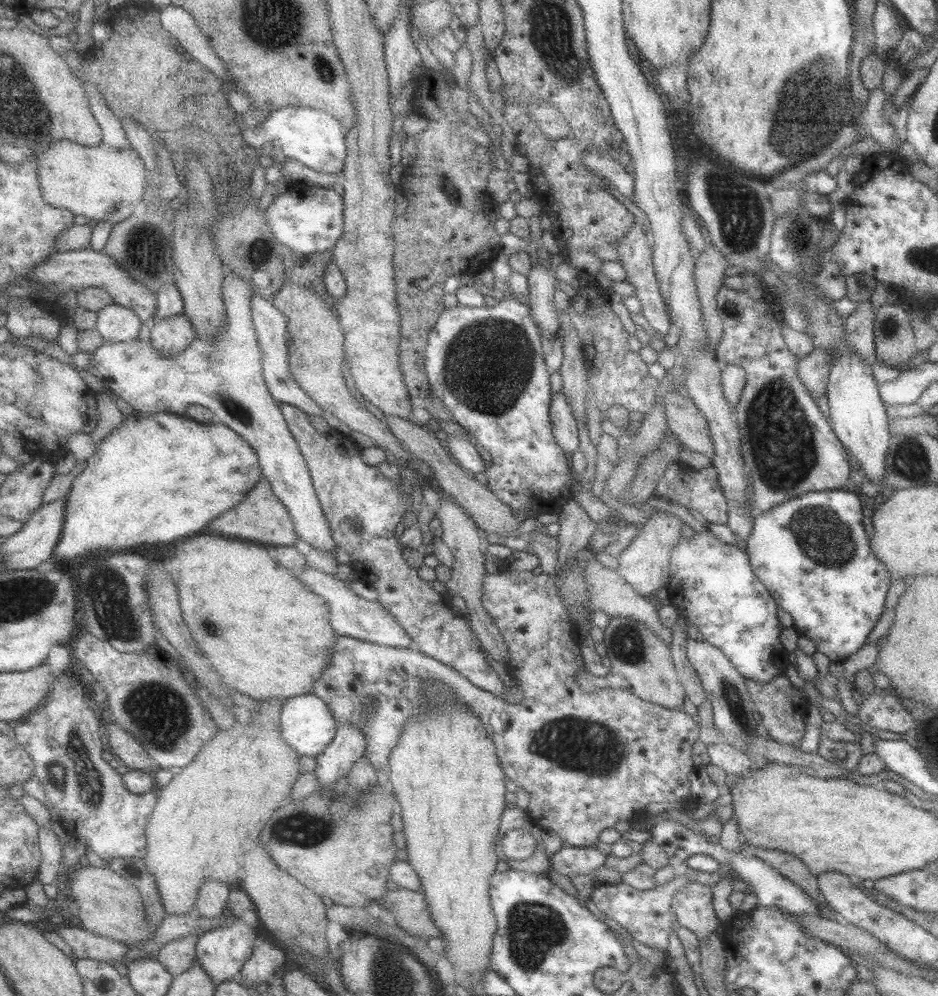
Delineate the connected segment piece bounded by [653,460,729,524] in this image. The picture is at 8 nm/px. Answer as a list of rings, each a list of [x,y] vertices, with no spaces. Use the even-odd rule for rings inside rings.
[[[679,460],[671,461],[666,472],[657,482],[653,496],[664,496],[664,498],[678,500],[681,505],[689,507],[691,512],[703,514],[712,524],[727,524],[729,519],[729,504],[722,487],[719,485],[718,473],[712,464],[704,469],[697,470]]]

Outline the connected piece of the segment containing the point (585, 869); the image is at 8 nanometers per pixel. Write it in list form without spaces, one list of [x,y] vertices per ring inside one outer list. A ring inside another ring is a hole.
[[[567,844],[560,852],[551,856],[553,875],[570,878],[576,875],[590,875],[604,865],[607,855],[598,851],[596,846],[577,847]]]

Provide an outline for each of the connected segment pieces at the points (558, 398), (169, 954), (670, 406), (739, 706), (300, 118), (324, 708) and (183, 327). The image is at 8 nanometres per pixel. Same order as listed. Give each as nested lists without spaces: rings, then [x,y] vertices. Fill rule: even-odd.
[[[562,390],[555,395],[552,417],[558,442],[571,457],[576,450],[580,450],[579,418],[574,414],[574,408],[568,402],[568,396],[564,393]]]
[[[191,934],[186,938],[167,944],[158,958],[168,967],[175,977],[188,972],[198,961],[198,949],[202,934]]]
[[[676,390],[662,398],[669,429],[688,452],[700,452],[710,460],[714,456],[707,420],[694,402]]]
[[[689,637],[687,657],[697,670],[706,698],[710,700],[715,728],[720,732],[721,739],[730,743],[730,746],[736,748],[738,752],[746,754],[752,740],[758,738],[756,725],[759,723],[754,719],[755,704],[745,677],[736,670],[724,652],[706,640],[698,641]]]
[[[285,106],[272,111],[258,128],[246,130],[246,140],[259,149],[272,144],[283,158],[297,160],[318,172],[343,176],[349,157],[349,133],[343,122],[328,111],[307,106]]]
[[[314,693],[304,694],[298,698],[290,698],[283,704],[283,733],[284,739],[292,744],[292,747],[302,756],[314,756],[316,758],[324,754],[332,743],[335,742],[341,723],[337,721],[330,703],[320,695]]]
[[[184,314],[163,318],[152,325],[152,342],[160,354],[176,357],[192,347],[199,338],[195,323]]]

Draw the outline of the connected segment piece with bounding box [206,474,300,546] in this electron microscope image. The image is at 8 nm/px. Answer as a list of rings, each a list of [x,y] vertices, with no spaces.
[[[265,474],[251,490],[251,493],[238,506],[235,506],[234,510],[229,510],[220,518],[216,518],[216,522],[212,522],[206,528],[206,532],[216,532],[216,534],[232,536],[232,538],[240,536],[240,538],[248,538],[248,540],[256,540],[256,542],[272,542],[272,546],[274,544],[294,546],[296,540],[300,538],[291,510],[276,494],[275,487]]]

